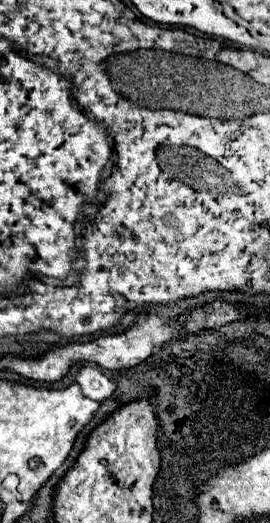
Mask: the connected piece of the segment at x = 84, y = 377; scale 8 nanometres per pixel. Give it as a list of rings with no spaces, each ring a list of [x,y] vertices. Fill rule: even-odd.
[[[81,366],[79,372],[75,374],[75,384],[79,384],[81,392],[87,394],[87,398],[97,400],[97,402],[109,398],[115,390],[113,382],[101,370],[93,366]]]

